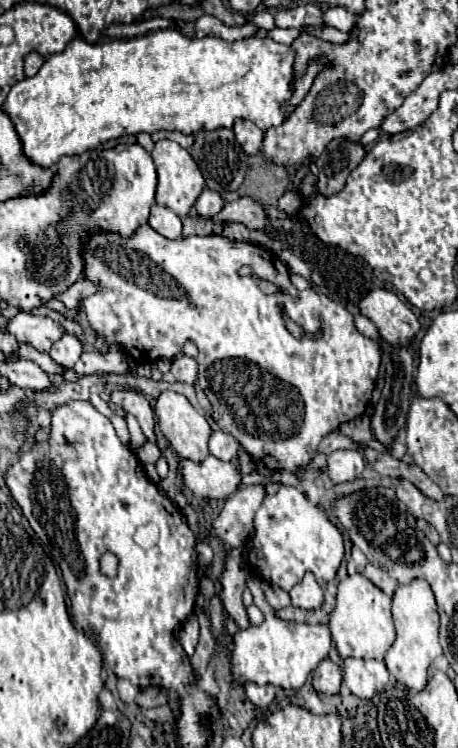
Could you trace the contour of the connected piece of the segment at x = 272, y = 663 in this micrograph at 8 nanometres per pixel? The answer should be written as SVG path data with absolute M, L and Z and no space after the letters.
M252 577L246 579L246 587L254 595L254 605L264 613L262 625L250 625L244 631L238 631L238 635L232 641L232 675L238 675L240 683L252 681L256 685L268 683L282 689L300 689L308 679L310 673L318 667L320 661L324 661L332 649L330 629L326 625L310 625L310 623L294 623L294 621L282 621L272 613L272 607L268 605L264 591L260 583Z

